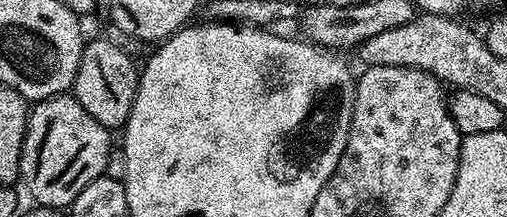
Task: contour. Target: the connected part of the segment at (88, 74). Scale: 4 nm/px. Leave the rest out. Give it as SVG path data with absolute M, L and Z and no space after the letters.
M96 38L85 45L71 93L78 104L82 104L82 108L86 108L94 120L98 120L98 124L120 128L128 121L138 81L138 66L132 62L135 62L133 55L122 51L115 41Z

